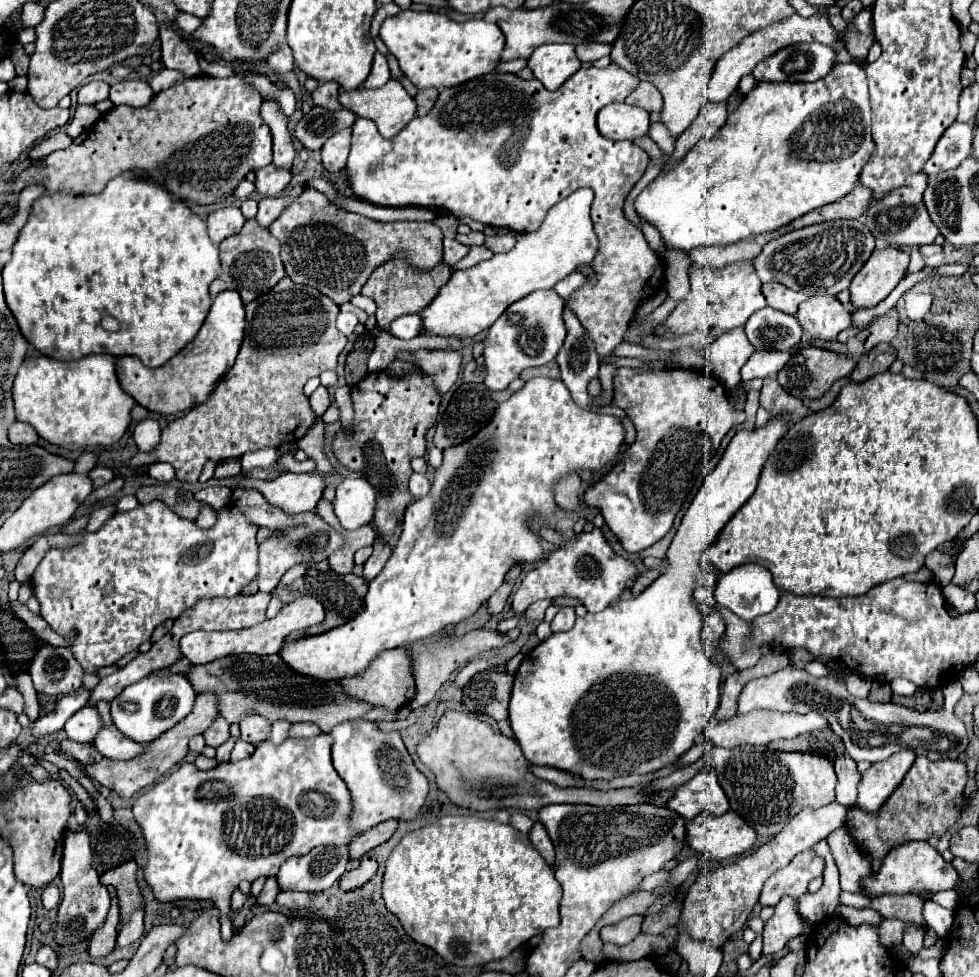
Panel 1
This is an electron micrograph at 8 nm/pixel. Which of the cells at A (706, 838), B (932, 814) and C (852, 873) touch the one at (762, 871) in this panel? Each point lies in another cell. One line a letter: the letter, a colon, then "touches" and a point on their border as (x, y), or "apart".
A: touches (737, 858)
B: touches (846, 817)
C: touches (834, 831)

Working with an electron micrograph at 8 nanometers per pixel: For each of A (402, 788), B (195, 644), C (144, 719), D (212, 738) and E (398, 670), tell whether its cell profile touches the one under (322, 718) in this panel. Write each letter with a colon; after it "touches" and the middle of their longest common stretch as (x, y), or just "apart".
A: touches (344, 720)
B: touches (235, 654)
C: touches (191, 684)
D: touches (225, 718)
E: touches (353, 696)

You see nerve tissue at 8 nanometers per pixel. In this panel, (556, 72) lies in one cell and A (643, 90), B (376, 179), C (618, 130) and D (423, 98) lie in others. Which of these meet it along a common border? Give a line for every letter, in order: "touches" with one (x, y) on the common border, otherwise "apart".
A: apart
B: touches (559, 86)
C: apart
D: apart

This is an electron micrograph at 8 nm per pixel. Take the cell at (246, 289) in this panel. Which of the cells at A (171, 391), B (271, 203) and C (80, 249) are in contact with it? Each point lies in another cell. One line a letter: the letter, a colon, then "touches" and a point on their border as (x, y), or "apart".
A: touches (232, 290)
B: touches (261, 223)
C: touches (218, 273)

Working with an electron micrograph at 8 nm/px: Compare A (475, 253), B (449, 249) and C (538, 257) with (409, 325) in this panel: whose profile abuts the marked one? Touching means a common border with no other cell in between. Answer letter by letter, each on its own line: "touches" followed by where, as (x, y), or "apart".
A: apart
B: apart
C: touches (422, 323)

